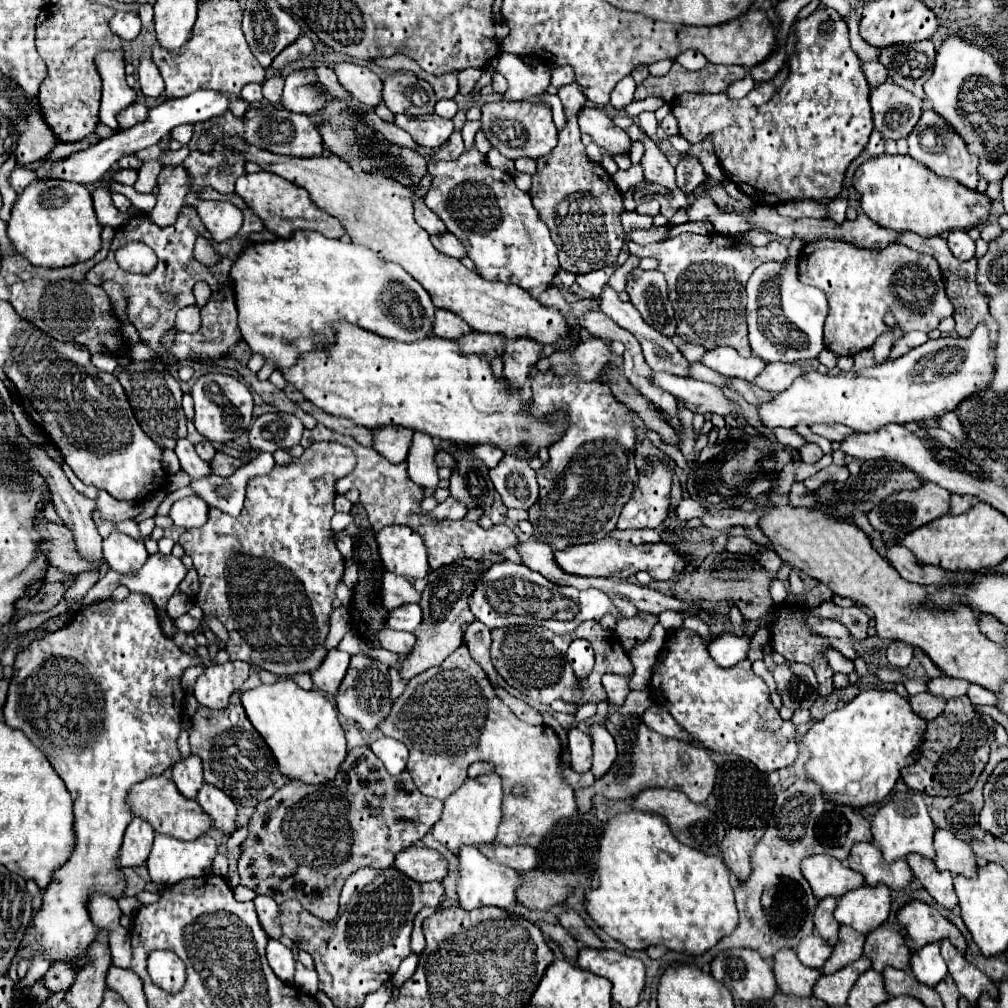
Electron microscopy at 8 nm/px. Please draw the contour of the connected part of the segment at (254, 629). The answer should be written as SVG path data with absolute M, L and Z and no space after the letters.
M317 442L311 444L309 448L305 448L301 458L295 458L293 462L285 464L285 466L275 466L269 474L265 476L255 476L251 478L251 482L247 484L247 494L245 494L245 506L241 510L241 514L237 518L221 512L219 508L209 508L209 520L205 526L195 528L195 530L185 530L179 538L179 544L183 546L185 554L189 554L193 558L193 566L199 572L199 582L201 582L201 592L195 596L195 602L201 606L203 614L213 614L217 616L223 626L229 630L229 642L227 642L227 652L231 656L231 660L245 660L251 662L263 670L269 670L277 676L293 676L293 674L301 674L301 672L311 672L315 670L323 658L325 658L325 638L329 634L329 614L333 610L333 600L335 600L335 586L341 582L343 578L343 556L339 554L335 540L333 540L333 530L331 530L331 518L335 514L333 510L333 500L337 496L335 492L335 482L345 478L347 474L353 472L357 464L355 452L343 444L337 442Z

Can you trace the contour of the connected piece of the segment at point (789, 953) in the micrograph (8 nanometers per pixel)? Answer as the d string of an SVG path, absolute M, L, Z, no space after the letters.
M781 948L773 956L773 974L783 994L793 994L793 996L803 996L803 998L813 994L815 978L821 976L819 970L811 970L803 966L797 954L789 948Z

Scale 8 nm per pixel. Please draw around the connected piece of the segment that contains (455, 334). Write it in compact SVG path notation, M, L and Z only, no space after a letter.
M437 310L435 312L435 324L433 324L435 336L457 340L459 336L465 336L467 332L473 332L471 326L467 326L457 314L453 314L449 310Z

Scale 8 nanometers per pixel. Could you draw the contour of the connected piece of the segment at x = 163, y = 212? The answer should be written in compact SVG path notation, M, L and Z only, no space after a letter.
M169 166L161 170L157 186L157 206L147 214L147 218L153 220L153 224L157 224L159 228L167 228L177 222L183 198L191 188L191 178L187 176L185 168Z

